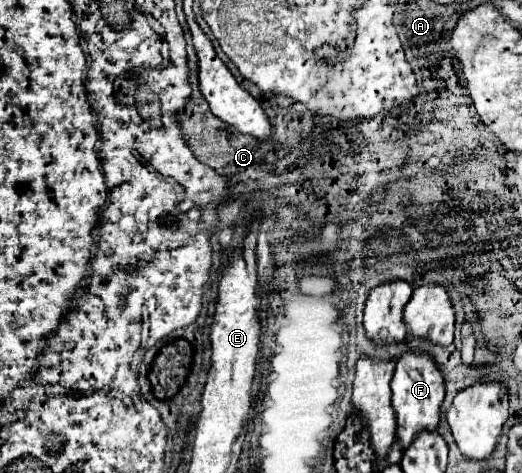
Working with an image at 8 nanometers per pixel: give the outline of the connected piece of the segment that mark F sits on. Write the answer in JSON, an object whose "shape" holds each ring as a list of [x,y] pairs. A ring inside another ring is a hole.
{"shape":[[[408,352],[404,354],[392,378],[392,406],[398,416],[396,438],[402,448],[410,446],[420,430],[436,430],[440,420],[440,404],[444,400],[444,376],[430,354]]]}

